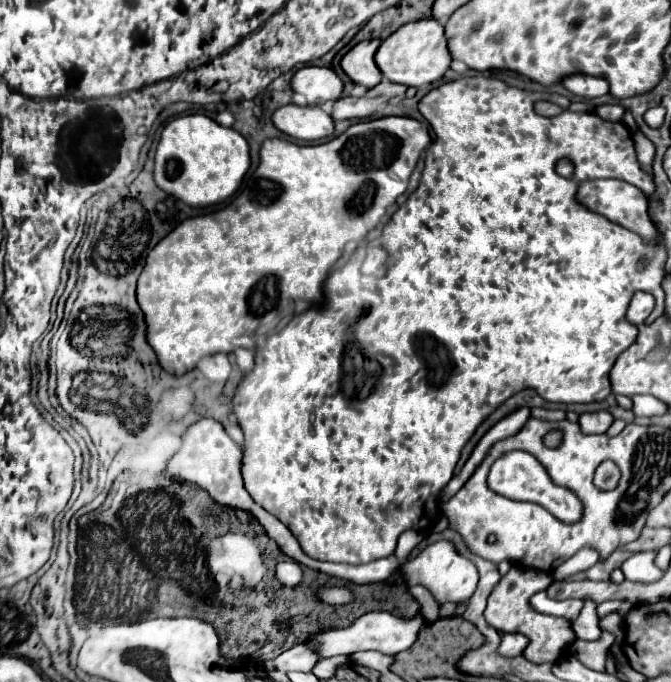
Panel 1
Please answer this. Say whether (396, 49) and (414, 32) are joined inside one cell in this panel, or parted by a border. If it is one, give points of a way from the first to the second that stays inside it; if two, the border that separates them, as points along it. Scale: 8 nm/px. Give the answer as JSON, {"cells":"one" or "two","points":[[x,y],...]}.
{"cells":"one","points":[[410,47]]}

